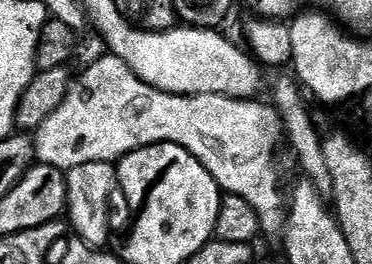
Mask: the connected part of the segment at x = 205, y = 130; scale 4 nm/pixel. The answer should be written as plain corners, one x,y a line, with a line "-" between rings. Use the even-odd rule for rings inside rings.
103,54
103,57
96,64
89,65
80,76
78,73
72,79
71,88
65,94
65,102
61,102
61,106
57,106
57,110
53,110
53,114
49,114
49,118
45,118
45,122
41,122
41,126
35,129
33,133
33,143
35,146
34,159
38,163
49,164
53,168
66,170
73,166
81,166
85,162
117,162
121,157
128,156
133,150
141,150
150,144
176,144
185,150
189,150
189,154
193,154
203,163
205,170
209,170
209,174
213,174
213,178
226,195
245,198
245,202
249,202
249,206
253,206
253,210
257,210
259,226
264,233
275,232
275,234
279,234
282,233
285,227
285,192
283,196
282,190
279,189
279,172
275,169
275,146
279,142
279,136
281,140
285,131
276,108
267,102
262,104
261,101
262,99
259,98
234,100
228,96
218,96
217,94
178,96
177,94
162,92
145,82
141,82
141,78
137,78
137,74
133,74
133,70
129,70
129,66
125,62
121,62
117,57
110,54

